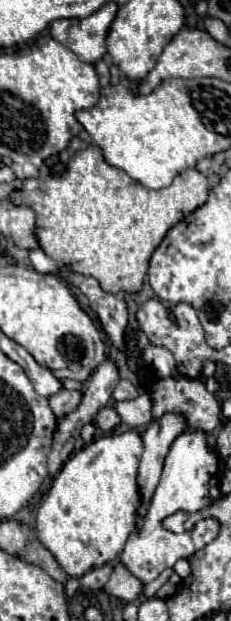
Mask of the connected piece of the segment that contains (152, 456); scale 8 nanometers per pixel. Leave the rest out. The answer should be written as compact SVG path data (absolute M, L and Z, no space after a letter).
M168 412L148 424L144 430L144 454L140 458L140 472L138 472L138 484L140 484L140 494L142 494L142 506L138 510L138 524L142 522L146 514L146 506L158 486L160 472L164 458L176 440L184 430L188 428L188 422L184 414L178 412Z

